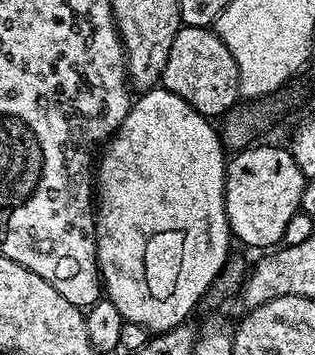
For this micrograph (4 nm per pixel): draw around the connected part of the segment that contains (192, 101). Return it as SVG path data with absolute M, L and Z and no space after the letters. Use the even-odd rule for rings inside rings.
M183 25L169 47L169 59L165 59L165 71L161 82L162 88L181 95L201 115L208 119L219 119L236 108L239 96L239 72L229 47L221 43L214 28L189 27Z

